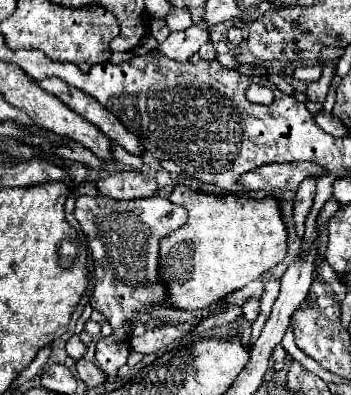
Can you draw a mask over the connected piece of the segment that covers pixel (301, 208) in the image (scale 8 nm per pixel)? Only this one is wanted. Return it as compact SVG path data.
M309 177L309 179L305 179L305 181L299 185L299 189L297 189L293 219L295 219L295 227L297 227L297 233L299 233L299 235L303 235L303 231L305 231L305 217L307 217L311 205L313 205L317 181L319 181L319 177Z

